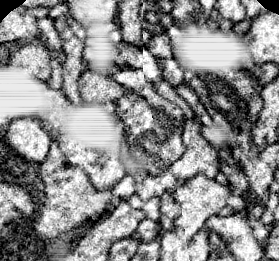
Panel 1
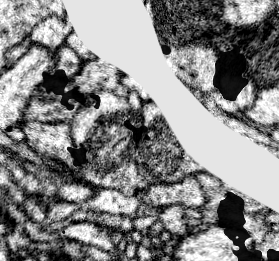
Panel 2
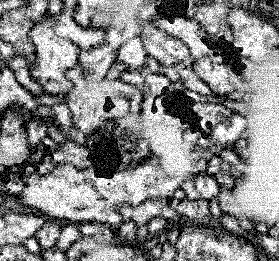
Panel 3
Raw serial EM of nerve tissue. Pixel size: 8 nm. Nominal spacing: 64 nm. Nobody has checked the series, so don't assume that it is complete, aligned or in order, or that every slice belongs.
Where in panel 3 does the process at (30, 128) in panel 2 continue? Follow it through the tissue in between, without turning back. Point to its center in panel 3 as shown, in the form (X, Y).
(90, 108)

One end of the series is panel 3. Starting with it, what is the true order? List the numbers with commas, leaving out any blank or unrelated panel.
3, 1, 2

